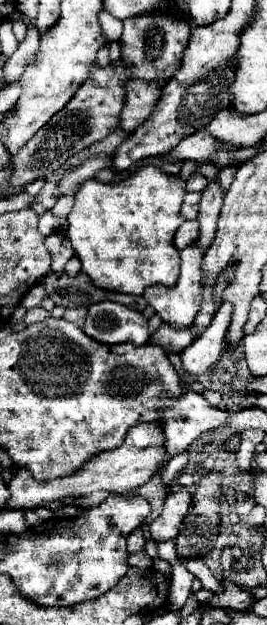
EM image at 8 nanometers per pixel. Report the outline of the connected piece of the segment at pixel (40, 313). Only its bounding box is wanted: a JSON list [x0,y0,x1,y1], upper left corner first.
[24,306,50,324]

